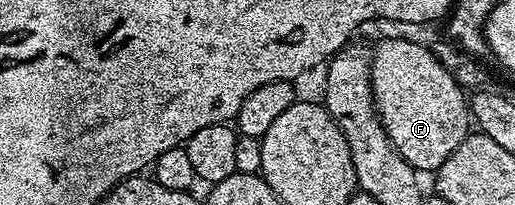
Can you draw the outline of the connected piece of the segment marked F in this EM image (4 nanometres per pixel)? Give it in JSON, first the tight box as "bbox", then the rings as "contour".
{"bbox":[370,37,472,171],"contour":[[[382,37],[379,42],[370,53],[370,86],[374,92],[374,107],[378,118],[382,120],[384,131],[394,148],[415,171],[436,171],[444,163],[444,159],[448,159],[448,155],[452,155],[452,151],[460,147],[466,134],[471,132],[472,114],[467,94],[438,62],[433,48],[412,43],[403,37]]]}

